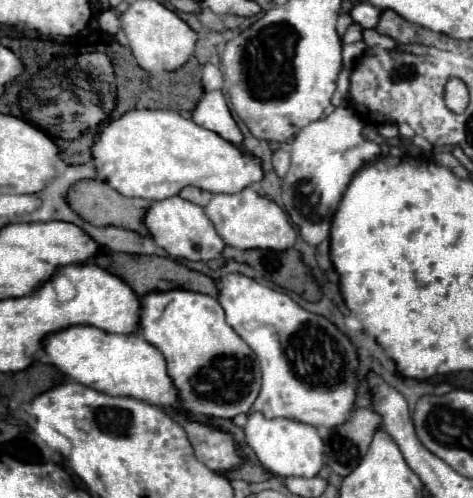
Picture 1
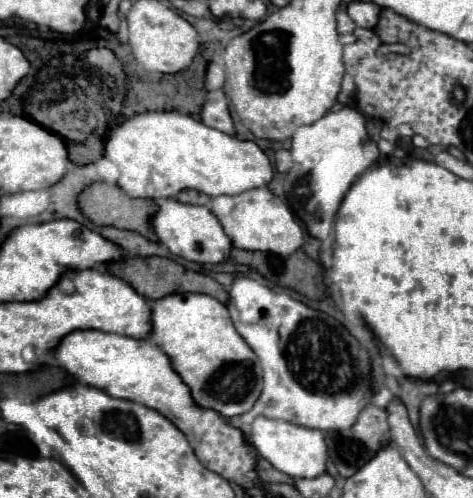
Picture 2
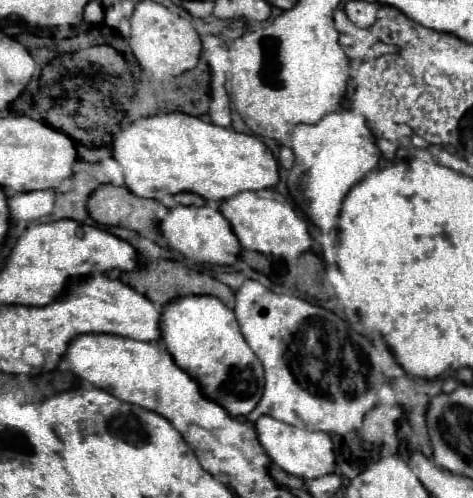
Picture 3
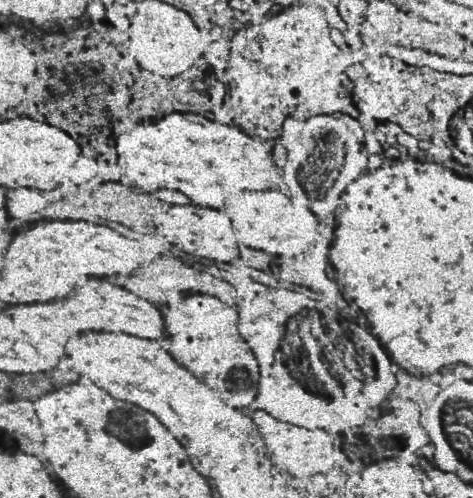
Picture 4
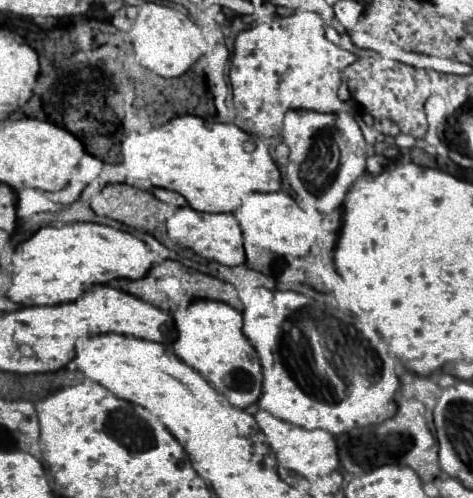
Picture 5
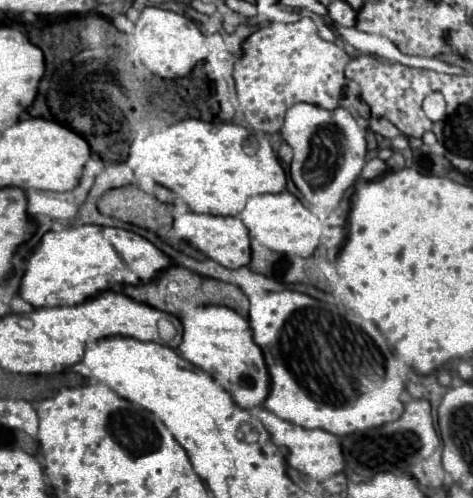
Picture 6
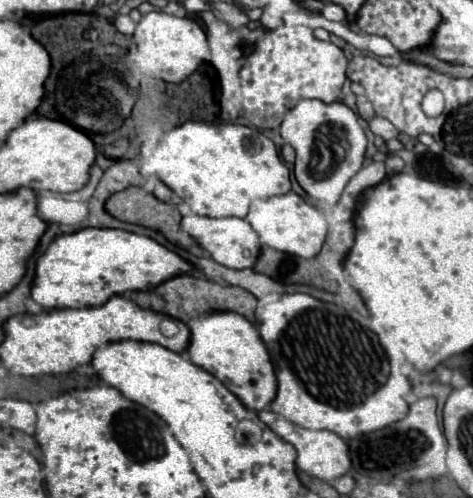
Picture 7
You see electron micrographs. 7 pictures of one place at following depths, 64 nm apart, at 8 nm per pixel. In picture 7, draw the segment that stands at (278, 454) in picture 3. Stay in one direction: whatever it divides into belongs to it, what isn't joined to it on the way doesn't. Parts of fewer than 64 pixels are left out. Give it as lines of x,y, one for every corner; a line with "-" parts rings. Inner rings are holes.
264,408
258,412
260,420
272,428
272,432
276,432
284,442
292,444
296,448
296,468
306,472
308,476
314,476
314,478
320,478
320,480
334,480
334,478
340,478
344,476
348,470
350,470
350,456
348,456
348,446
346,442
334,434
334,432
328,432
328,430
306,430
306,428
300,428
288,420
284,420
282,416
276,416
272,410

